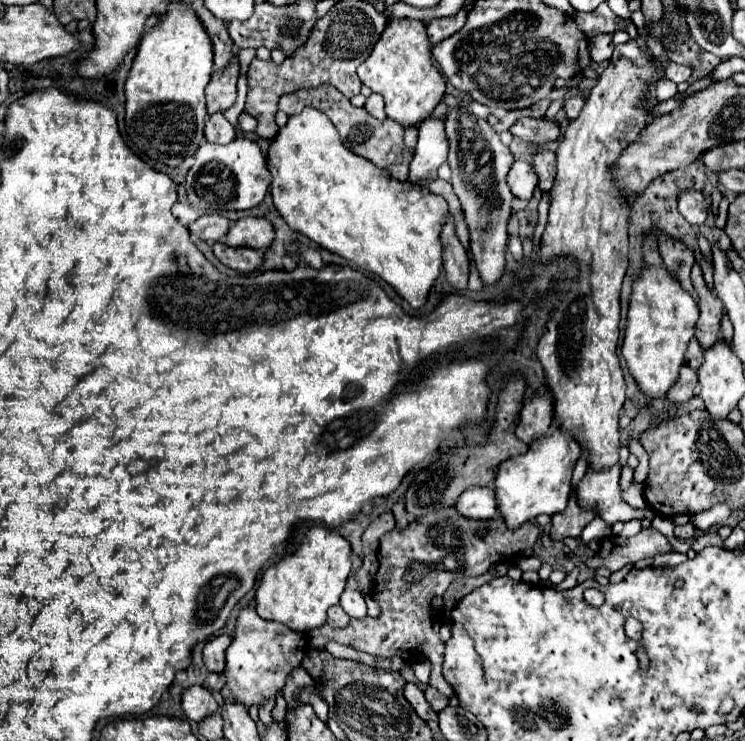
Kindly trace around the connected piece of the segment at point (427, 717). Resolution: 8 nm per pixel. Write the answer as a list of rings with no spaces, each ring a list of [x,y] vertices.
[[[406,683],[404,685],[404,697],[412,705],[412,709],[418,713],[418,717],[422,717],[424,721],[438,721],[438,714],[432,711],[432,707],[428,705],[428,701],[426,701],[424,693],[418,689],[418,685]]]

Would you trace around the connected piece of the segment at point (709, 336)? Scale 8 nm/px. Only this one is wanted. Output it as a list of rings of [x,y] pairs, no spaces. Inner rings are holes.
[[[698,263],[692,265],[692,285],[698,293],[700,319],[696,323],[696,339],[704,349],[714,345],[720,337],[720,317],[722,317],[722,301],[706,287],[702,277],[702,269]]]

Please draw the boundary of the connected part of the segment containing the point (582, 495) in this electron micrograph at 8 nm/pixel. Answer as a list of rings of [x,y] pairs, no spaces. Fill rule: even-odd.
[[[620,463],[600,471],[588,467],[586,475],[576,485],[578,503],[584,509],[598,509],[598,515],[608,525],[614,525],[618,521],[630,521],[630,519],[652,520],[656,513],[650,506],[634,509],[620,497],[620,473],[622,473]]]

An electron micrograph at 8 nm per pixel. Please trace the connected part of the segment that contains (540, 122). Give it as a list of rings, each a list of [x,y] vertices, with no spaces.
[[[524,117],[510,127],[510,133],[534,147],[544,147],[546,143],[552,143],[560,137],[560,127],[548,119]]]

